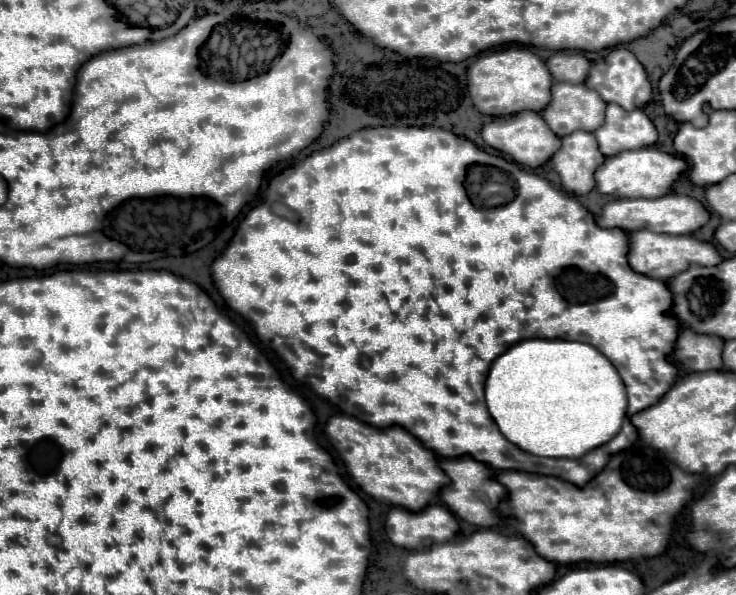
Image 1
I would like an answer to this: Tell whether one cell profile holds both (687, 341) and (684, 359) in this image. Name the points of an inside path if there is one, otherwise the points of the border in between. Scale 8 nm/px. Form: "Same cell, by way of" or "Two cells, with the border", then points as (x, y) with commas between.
Same cell, by way of (687, 351)

